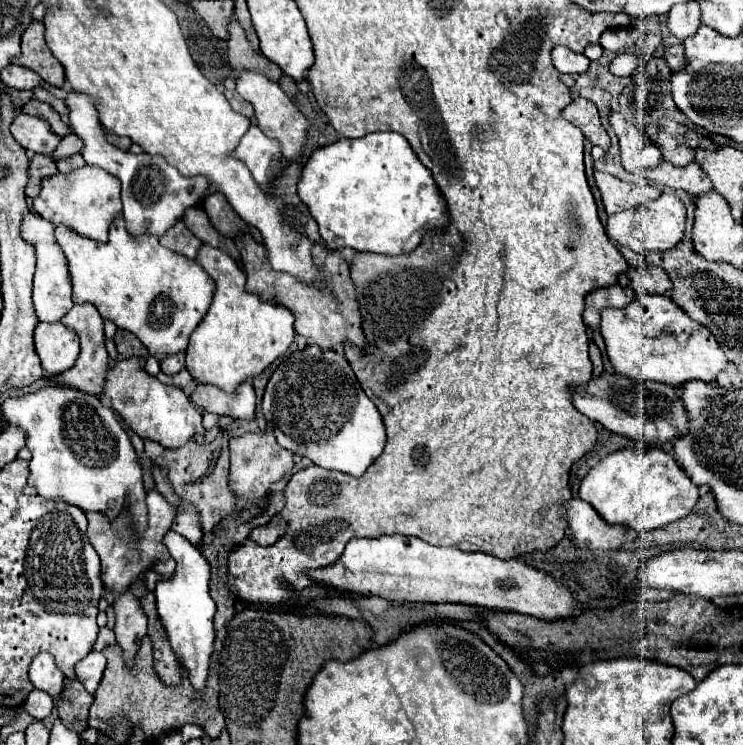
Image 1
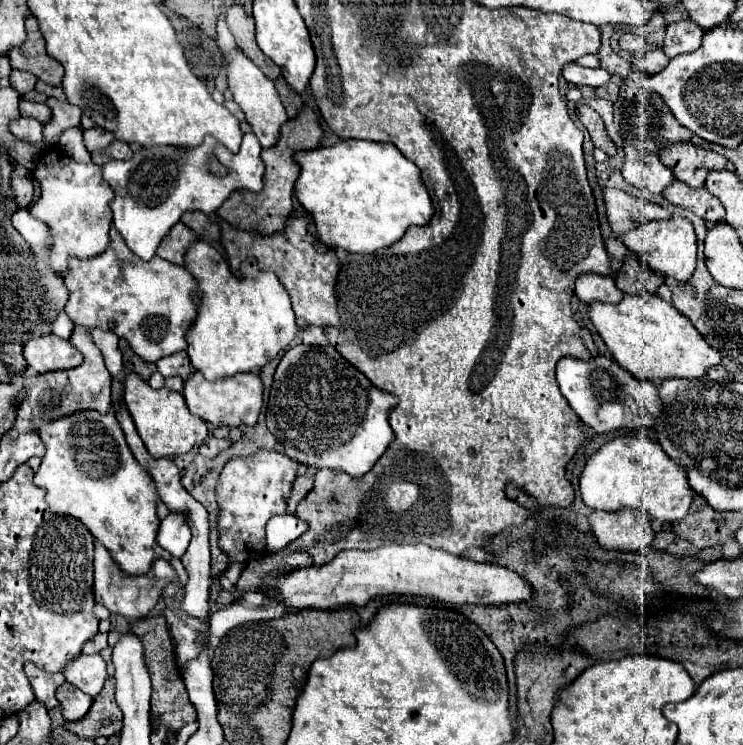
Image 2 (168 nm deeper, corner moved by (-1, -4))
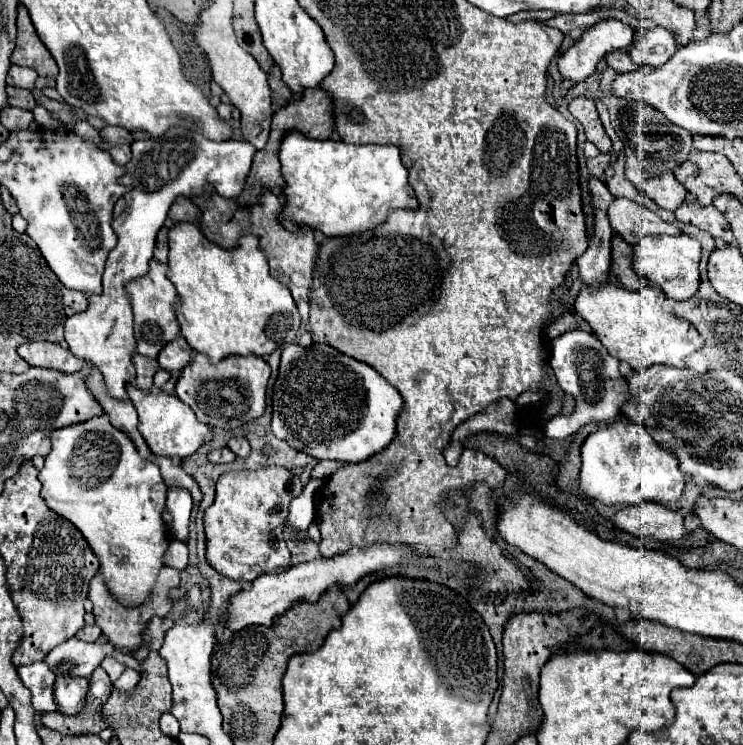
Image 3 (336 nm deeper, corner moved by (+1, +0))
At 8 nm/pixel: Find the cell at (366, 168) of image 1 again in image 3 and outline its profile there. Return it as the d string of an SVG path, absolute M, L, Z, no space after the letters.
M298 132L284 136L280 148L282 174L286 180L286 206L284 214L298 224L312 230L320 230L326 236L356 236L358 232L368 232L378 224L386 222L392 210L418 210L418 198L408 182L408 172L400 160L400 152L394 144L346 144L342 140L312 140Z

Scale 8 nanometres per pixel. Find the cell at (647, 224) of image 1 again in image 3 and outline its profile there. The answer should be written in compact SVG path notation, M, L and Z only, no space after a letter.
M688 234L676 236L646 236L634 246L634 266L640 274L644 274L650 282L658 284L668 298L686 300L694 296L700 284L698 274L700 262L700 242Z

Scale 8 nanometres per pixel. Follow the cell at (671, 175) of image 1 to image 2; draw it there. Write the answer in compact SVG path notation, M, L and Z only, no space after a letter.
M676 180L672 184L672 188L668 188L668 192L664 192L664 198L670 204L692 210L696 216L710 222L712 226L726 220L724 206L720 202L716 202L716 198L712 198L712 194L706 188L688 188L688 184Z

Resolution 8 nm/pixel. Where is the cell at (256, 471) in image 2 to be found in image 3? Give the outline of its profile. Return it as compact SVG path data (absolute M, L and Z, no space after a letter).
M282 466L222 474L216 484L216 500L204 512L208 540L206 558L210 566L228 578L244 582L250 582L264 572L286 568L290 564L290 552L282 538L282 528L288 506L300 492L302 480Z

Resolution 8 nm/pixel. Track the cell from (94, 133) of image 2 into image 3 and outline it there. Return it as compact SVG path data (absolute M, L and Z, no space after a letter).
M104 126L100 130L100 136L110 144L110 146L120 146L120 144L132 144L132 136L126 128L122 126Z

